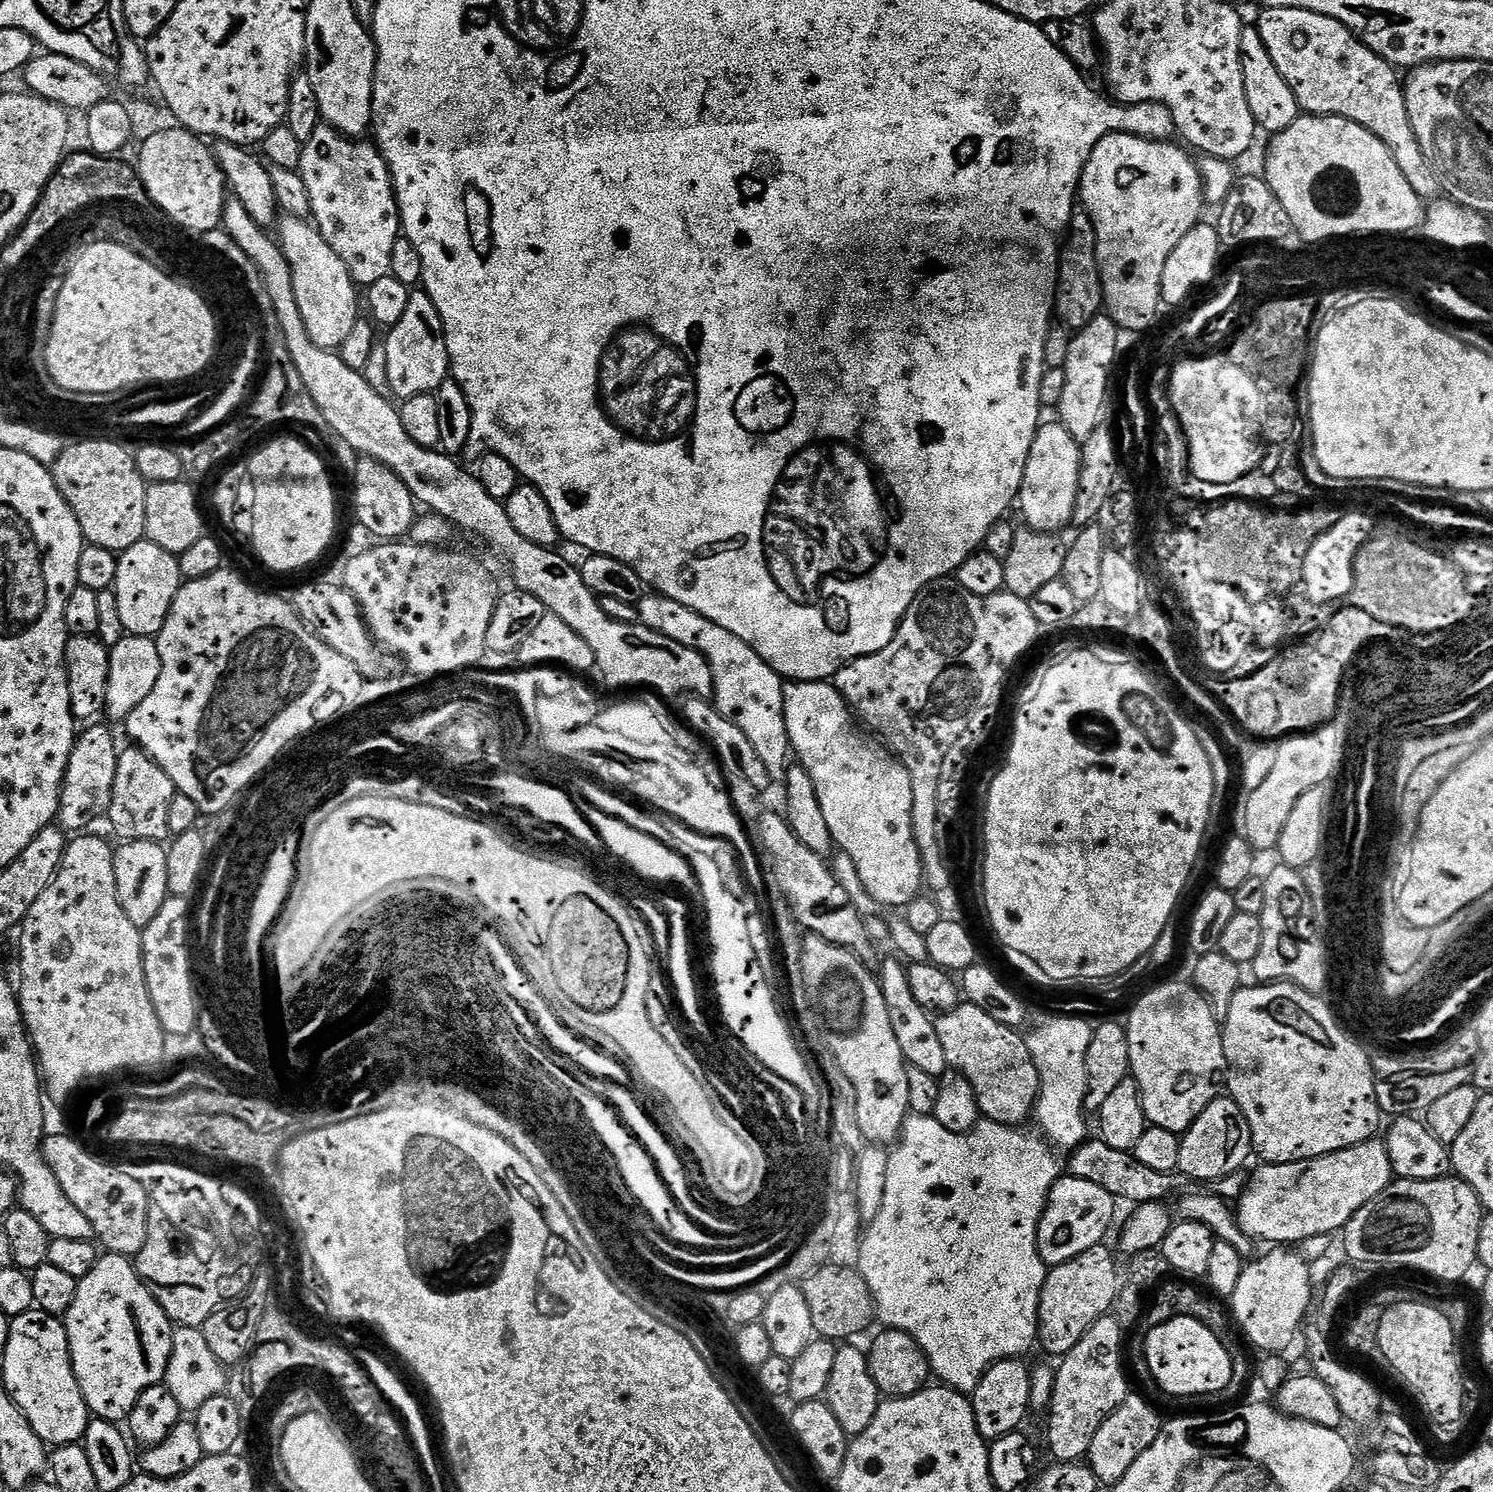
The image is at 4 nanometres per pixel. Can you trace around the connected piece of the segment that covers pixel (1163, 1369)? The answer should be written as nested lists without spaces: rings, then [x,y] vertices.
[[[1179,1316],[1157,1328],[1147,1329],[1144,1340],[1144,1360],[1148,1363],[1148,1372],[1156,1379],[1156,1384],[1168,1396],[1212,1396],[1223,1394],[1232,1381],[1232,1359],[1226,1354],[1226,1346],[1214,1338],[1202,1322],[1189,1316]]]

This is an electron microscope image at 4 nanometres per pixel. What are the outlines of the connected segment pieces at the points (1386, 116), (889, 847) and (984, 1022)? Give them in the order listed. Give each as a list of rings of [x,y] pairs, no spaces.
[[[1264,8],[1261,13],[1260,21],[1255,21],[1254,27],[1260,31],[1262,42],[1266,42],[1266,50],[1270,50],[1270,58],[1274,58],[1274,66],[1278,66],[1278,74],[1282,74],[1282,78],[1286,78],[1286,82],[1290,82],[1290,90],[1294,90],[1294,98],[1298,98],[1301,109],[1313,116],[1341,116],[1350,122],[1358,122],[1358,126],[1370,130],[1370,134],[1374,134],[1378,138],[1378,142],[1382,142],[1382,146],[1386,146],[1386,150],[1390,150],[1394,162],[1398,162],[1398,170],[1402,170],[1402,174],[1405,176],[1406,182],[1410,182],[1414,194],[1418,194],[1420,199],[1425,202],[1437,199],[1441,195],[1440,183],[1434,170],[1430,170],[1430,162],[1426,162],[1426,154],[1422,154],[1422,146],[1418,146],[1418,134],[1414,134],[1414,126],[1410,126],[1410,114],[1406,114],[1404,85],[1401,77],[1396,77],[1399,76],[1397,69],[1387,64],[1377,52],[1365,46],[1350,29],[1342,26],[1342,22],[1338,22],[1326,14],[1314,14],[1314,10],[1286,10],[1285,8]]]
[[[797,680],[795,682],[785,683],[784,686],[784,717],[786,718],[786,730],[788,731],[788,742],[791,751],[798,759],[799,767],[806,770],[806,774],[814,780],[814,786],[818,792],[818,802],[822,806],[822,814],[826,814],[826,826],[830,826],[830,834],[832,835],[832,843],[843,855],[850,858],[850,862],[854,862],[854,870],[858,874],[858,878],[862,882],[862,886],[870,894],[870,898],[874,898],[877,905],[888,908],[903,909],[912,900],[921,895],[922,885],[924,884],[924,867],[920,861],[920,851],[914,842],[914,834],[912,833],[912,787],[910,786],[910,774],[906,770],[906,766],[901,764],[883,743],[877,742],[875,739],[867,740],[858,729],[852,725],[854,721],[854,713],[849,708],[848,703],[844,701],[844,697],[836,688],[835,683],[825,682],[822,680]]]
[[[961,1002],[953,1012],[937,1015],[934,1021],[948,1067],[974,1086],[981,1117],[999,1124],[1024,1126],[1040,1097],[1038,1066],[1034,1066],[1027,1039],[1017,1029],[1002,1026],[986,1010],[967,1002]]]

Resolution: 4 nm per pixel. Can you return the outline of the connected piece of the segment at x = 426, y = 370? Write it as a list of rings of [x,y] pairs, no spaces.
[[[409,291],[402,318],[398,318],[393,328],[387,329],[385,336],[388,337],[383,337],[382,343],[386,350],[387,391],[397,401],[403,402],[418,394],[431,396],[440,389],[444,380],[449,379],[450,365],[442,318],[438,318],[438,310],[434,310],[434,302],[430,302],[427,292]]]

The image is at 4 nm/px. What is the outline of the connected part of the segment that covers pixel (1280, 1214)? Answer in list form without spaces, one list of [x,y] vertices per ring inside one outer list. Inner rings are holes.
[[[1373,1138],[1358,1146],[1350,1146],[1346,1150],[1338,1150],[1334,1154],[1319,1156],[1313,1160],[1290,1162],[1289,1164],[1259,1165],[1256,1173],[1251,1173],[1248,1185],[1240,1195],[1234,1211],[1240,1229],[1253,1241],[1265,1240],[1268,1246],[1300,1246],[1305,1240],[1315,1236],[1332,1236],[1339,1233],[1382,1190],[1392,1185],[1394,1173],[1388,1145],[1383,1139]]]

